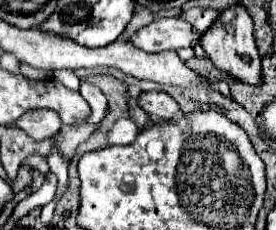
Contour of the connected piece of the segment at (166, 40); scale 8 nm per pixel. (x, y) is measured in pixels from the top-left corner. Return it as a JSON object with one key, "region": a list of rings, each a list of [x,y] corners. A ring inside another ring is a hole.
{"region":[[[157,19],[131,35],[129,43],[147,53],[159,53],[165,49],[177,51],[191,47],[195,39],[201,39],[201,35],[193,33],[191,25],[185,25],[183,19]]]}

